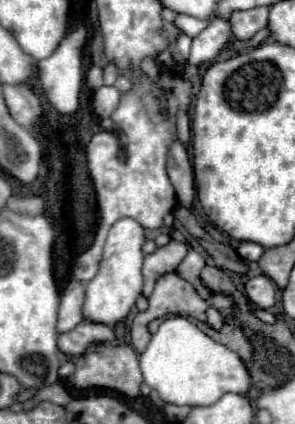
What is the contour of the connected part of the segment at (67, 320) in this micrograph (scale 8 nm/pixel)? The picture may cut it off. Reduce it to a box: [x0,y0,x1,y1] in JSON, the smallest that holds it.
[57,280,85,334]

